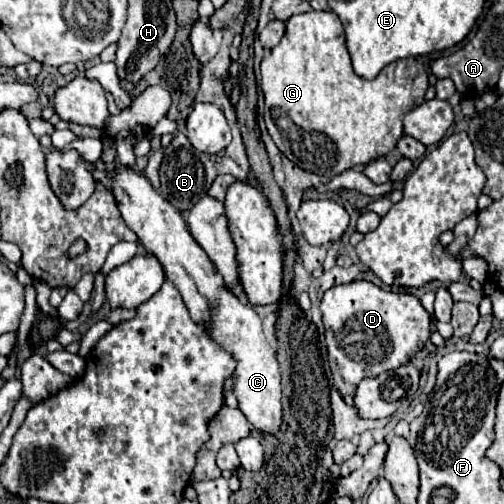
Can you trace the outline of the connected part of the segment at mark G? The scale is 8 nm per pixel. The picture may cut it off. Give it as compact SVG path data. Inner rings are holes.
M317 12L291 16L283 40L261 62L261 90L265 96L265 124L275 146L299 168L333 178L349 168L365 166L369 160L387 156L403 136L403 118L423 102L429 87L428 72L415 58L393 62L373 80L359 78L353 72L351 56L345 44L345 30L335 12ZM401 68L405 74L401 76Z

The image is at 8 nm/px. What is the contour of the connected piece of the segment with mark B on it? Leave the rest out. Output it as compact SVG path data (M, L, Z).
M177 132L173 136L171 144L165 148L165 156L163 156L159 174L161 174L161 196L165 196L179 210L191 210L205 196L205 192L209 190L209 186L213 184L213 180L219 174L231 174L239 182L257 186L255 176L249 174L249 172L245 172L241 166L237 166L235 160L231 160L231 158L219 158L219 156L211 156L211 154L193 150L191 144L189 144L189 140L187 140L187 136L181 134L181 132Z

